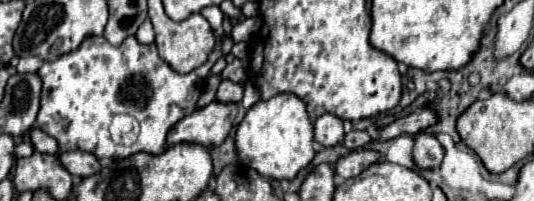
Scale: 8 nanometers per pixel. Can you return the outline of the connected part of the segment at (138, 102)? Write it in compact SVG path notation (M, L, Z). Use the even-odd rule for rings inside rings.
M128 35L120 45L110 45L104 37L90 37L76 51L60 55L54 61L44 61L36 71L42 79L36 125L58 141L60 151L80 149L98 159L122 159L138 151L164 153L170 127L196 109L204 81L218 57L220 45L216 45L204 65L180 75L158 55L154 45L142 45L136 35ZM120 113L132 115L140 123L140 133L132 145L118 145L110 137L112 119Z

